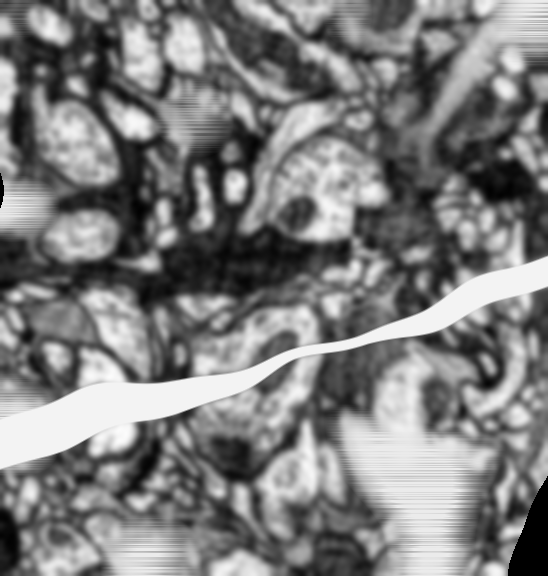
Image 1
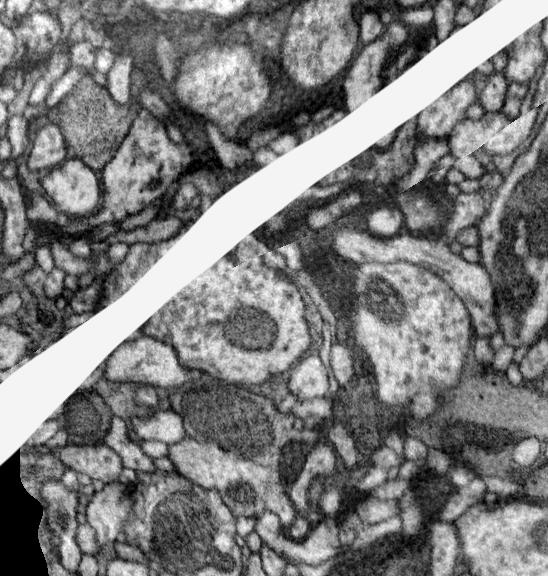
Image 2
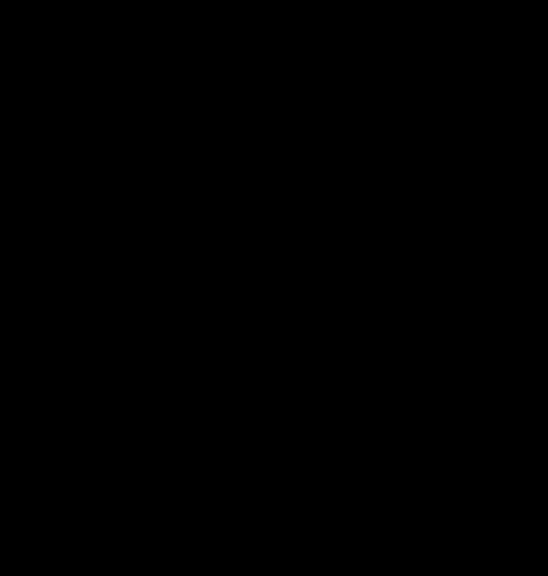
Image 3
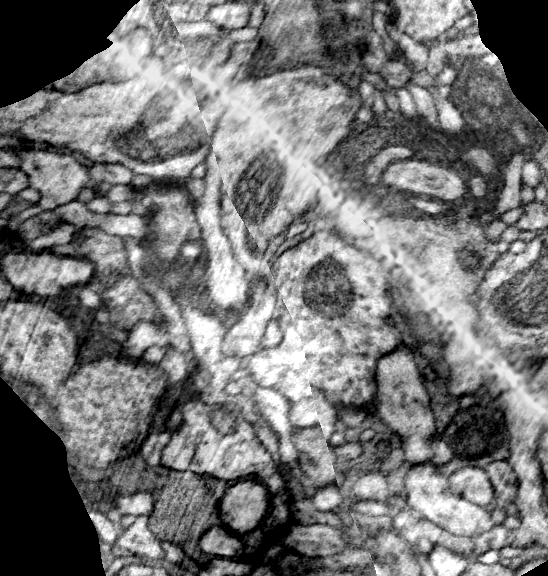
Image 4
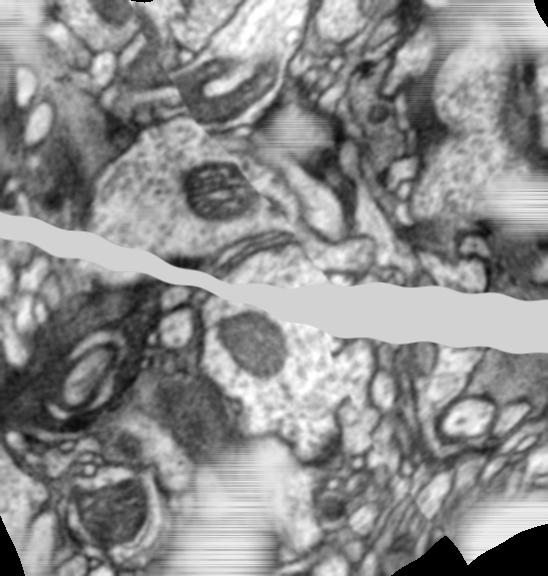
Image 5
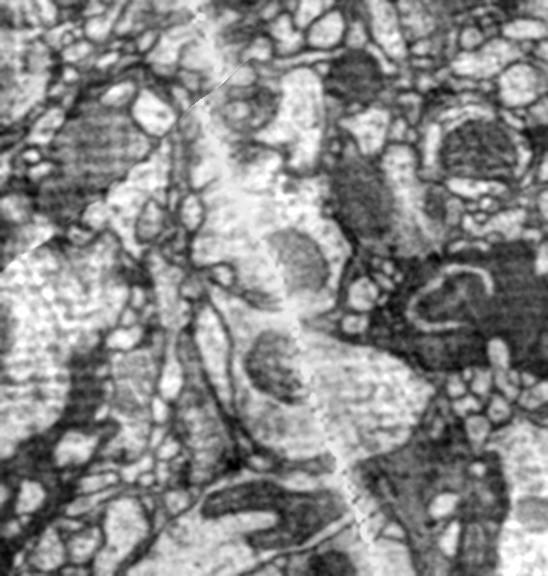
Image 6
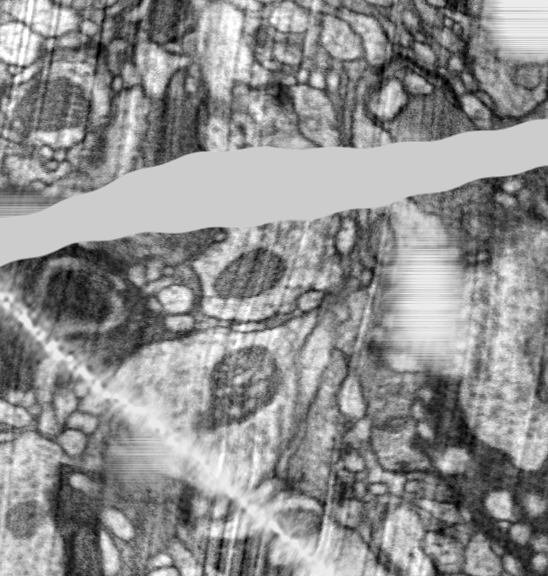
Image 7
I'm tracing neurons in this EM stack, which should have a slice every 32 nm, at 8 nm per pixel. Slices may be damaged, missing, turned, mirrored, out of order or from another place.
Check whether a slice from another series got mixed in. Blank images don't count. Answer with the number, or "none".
none

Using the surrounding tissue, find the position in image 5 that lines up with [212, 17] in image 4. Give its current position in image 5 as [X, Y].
[115, 55]

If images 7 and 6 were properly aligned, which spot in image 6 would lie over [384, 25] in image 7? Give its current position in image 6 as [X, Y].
[156, 33]

